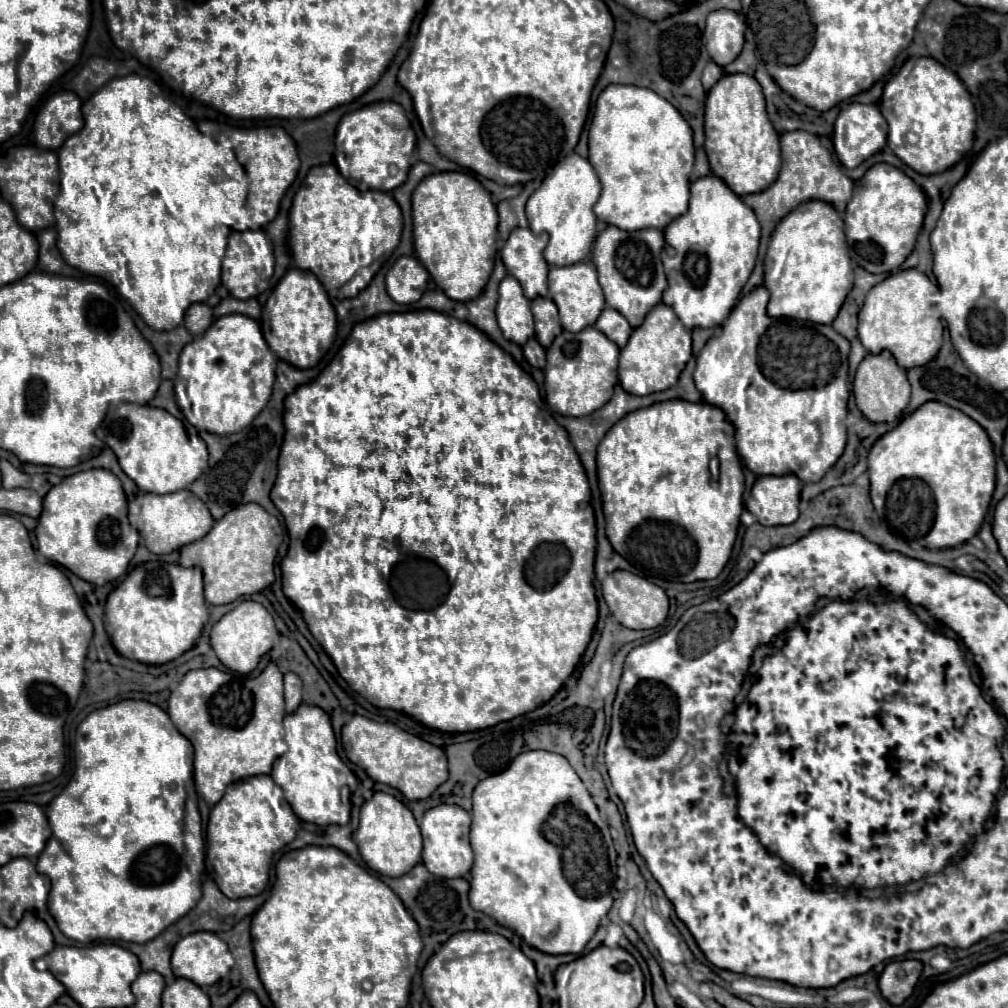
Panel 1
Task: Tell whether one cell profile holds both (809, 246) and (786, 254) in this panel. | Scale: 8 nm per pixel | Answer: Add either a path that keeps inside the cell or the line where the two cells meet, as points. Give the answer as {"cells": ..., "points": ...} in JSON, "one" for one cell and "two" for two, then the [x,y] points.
{"cells":"one","points":[[788,244],[784,252]]}

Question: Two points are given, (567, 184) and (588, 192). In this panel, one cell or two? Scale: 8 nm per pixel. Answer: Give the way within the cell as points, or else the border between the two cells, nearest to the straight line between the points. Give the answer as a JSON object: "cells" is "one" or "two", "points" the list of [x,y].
{"cells":"one","points":[[577,187]]}

